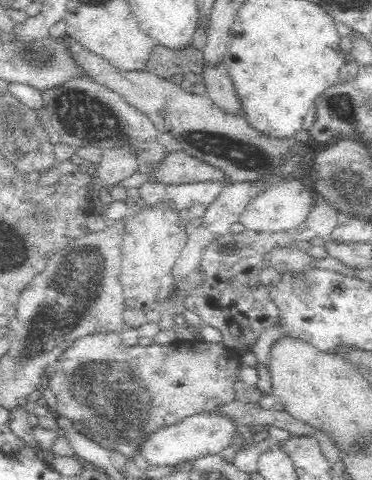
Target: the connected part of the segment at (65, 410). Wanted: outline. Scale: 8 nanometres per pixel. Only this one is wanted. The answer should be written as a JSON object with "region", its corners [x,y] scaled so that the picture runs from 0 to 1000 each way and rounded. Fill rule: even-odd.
{"region":[[[253,692],[242,698],[226,702],[212,702],[194,713],[194,719],[183,721],[145,752],[145,779],[132,792],[132,808],[151,821],[153,844],[151,856],[156,856],[159,867],[172,867],[183,871],[183,877],[199,881],[196,894],[215,896],[237,910],[247,913],[247,919],[266,921],[274,931],[288,938],[301,935],[320,940],[336,950],[349,952],[358,946],[358,938],[366,935],[366,927],[376,927],[376,919],[398,902],[419,898],[425,890],[435,885],[462,885],[462,881],[492,877],[500,869],[546,863],[548,858],[570,858],[581,844],[591,840],[608,840],[634,831],[629,821],[629,798],[642,792],[648,765],[659,758],[651,754],[648,738],[642,729],[632,725],[613,725],[599,717],[599,708],[586,715],[573,713],[532,713],[532,710],[478,710],[460,717],[406,717],[401,721],[363,719],[344,723],[331,717],[325,708],[325,698],[320,692]]]}

